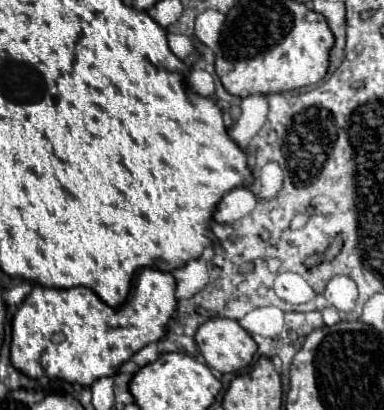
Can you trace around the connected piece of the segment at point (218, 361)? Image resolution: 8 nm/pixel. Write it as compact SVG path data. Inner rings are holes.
M210 318L196 332L196 344L206 364L218 372L238 372L252 362L256 342L236 322L228 318Z

